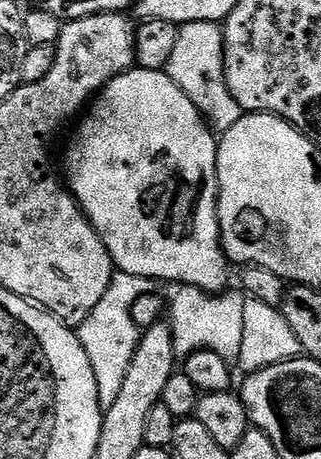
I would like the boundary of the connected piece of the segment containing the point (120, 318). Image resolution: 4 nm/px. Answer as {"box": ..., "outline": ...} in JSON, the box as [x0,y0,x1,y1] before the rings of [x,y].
{"box":[78,271,150,409],"outline":[[[117,271],[110,282],[110,290],[102,294],[102,302],[98,302],[98,306],[94,306],[94,310],[90,310],[88,317],[78,325],[78,335],[86,350],[86,358],[90,358],[90,366],[94,366],[101,409],[114,406],[122,391],[122,378],[126,378],[126,370],[130,370],[130,362],[142,335],[142,329],[132,317],[134,302],[138,302],[138,298],[142,298],[149,290],[150,282],[146,277]]]}

